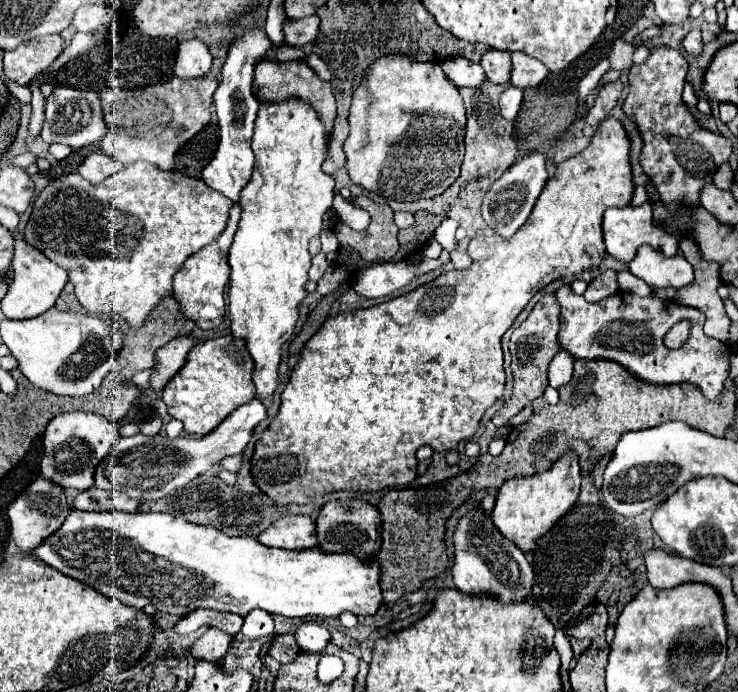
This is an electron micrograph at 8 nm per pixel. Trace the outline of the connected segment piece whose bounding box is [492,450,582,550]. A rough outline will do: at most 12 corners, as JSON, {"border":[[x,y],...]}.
{"border":[[570,450],[544,474],[506,480],[492,522],[534,550],[576,504]]}

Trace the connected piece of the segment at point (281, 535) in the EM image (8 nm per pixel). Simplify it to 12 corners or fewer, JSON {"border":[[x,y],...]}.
{"border":[[284,516],[264,530],[264,546],[306,550],[316,546],[314,522]]}

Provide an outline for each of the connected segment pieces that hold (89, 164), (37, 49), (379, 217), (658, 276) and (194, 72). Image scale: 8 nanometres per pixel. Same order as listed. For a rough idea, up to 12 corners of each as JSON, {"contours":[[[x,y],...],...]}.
{"contours":[[[92,152],[78,172],[100,184],[122,168],[104,152]],[[62,36],[4,52],[4,74],[30,84],[60,56]],[[366,196],[350,200],[370,214],[364,232],[334,212],[342,246],[370,262],[392,260],[398,228],[392,210]],[[640,246],[628,268],[652,288],[694,280],[684,256]],[[200,40],[178,46],[174,74],[182,80],[204,78],[212,54]]]}

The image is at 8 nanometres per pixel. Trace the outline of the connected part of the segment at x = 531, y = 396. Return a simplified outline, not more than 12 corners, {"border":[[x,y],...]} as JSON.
{"border":[[546,294],[510,340],[514,392],[492,418],[508,424],[548,386],[560,306]]}

